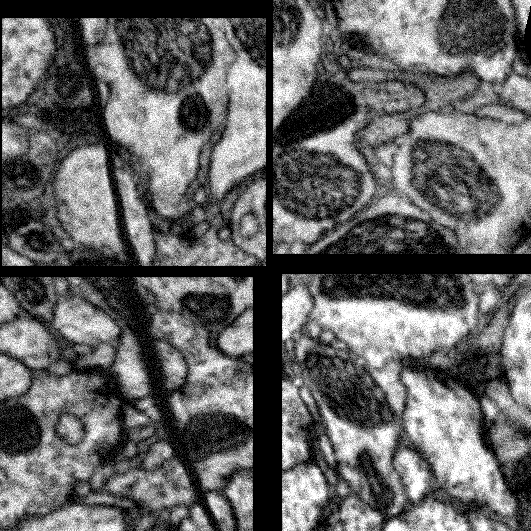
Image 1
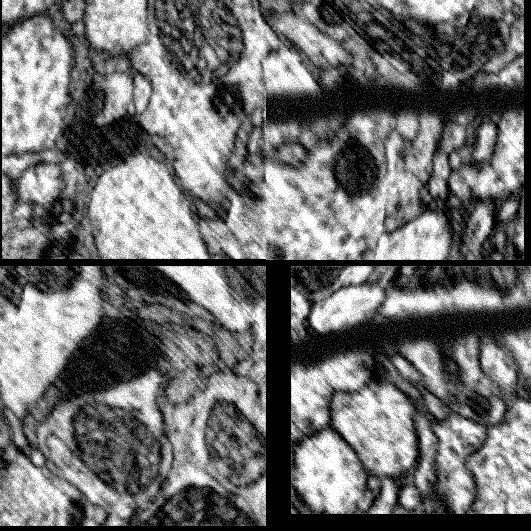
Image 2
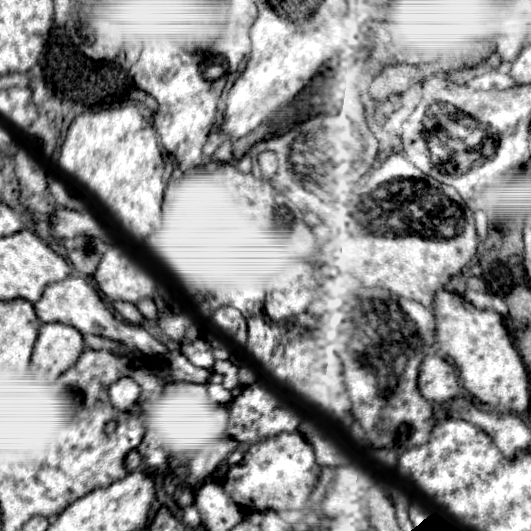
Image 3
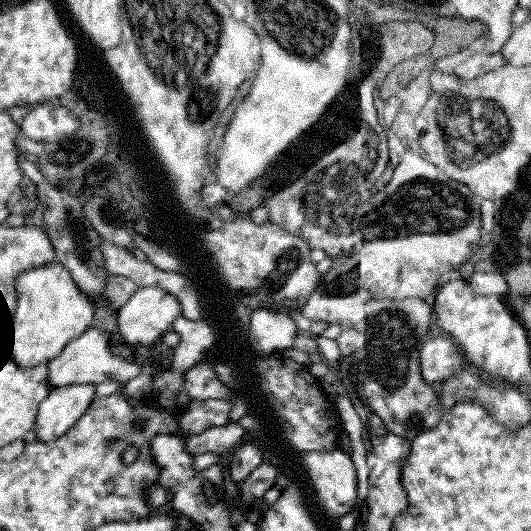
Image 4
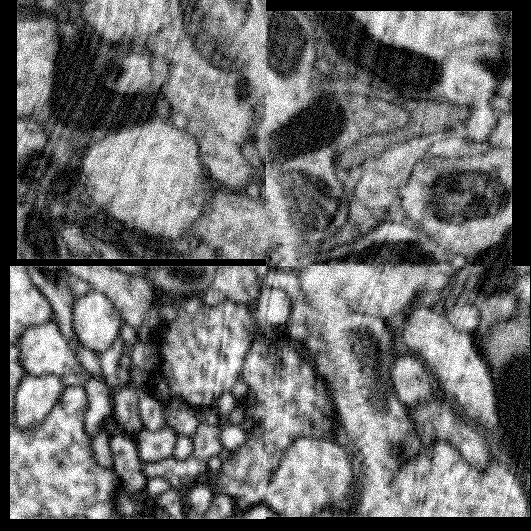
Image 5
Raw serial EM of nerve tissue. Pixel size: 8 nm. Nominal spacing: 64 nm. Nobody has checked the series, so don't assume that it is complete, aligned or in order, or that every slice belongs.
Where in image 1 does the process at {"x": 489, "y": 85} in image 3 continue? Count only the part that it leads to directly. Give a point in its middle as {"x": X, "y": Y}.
{"x": 506, "y": 115}

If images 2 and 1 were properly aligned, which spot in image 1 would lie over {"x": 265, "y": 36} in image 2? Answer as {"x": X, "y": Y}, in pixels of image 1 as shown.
{"x": 231, "y": 48}

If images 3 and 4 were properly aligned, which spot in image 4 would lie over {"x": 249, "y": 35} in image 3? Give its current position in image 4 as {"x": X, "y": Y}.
{"x": 251, "y": 65}

